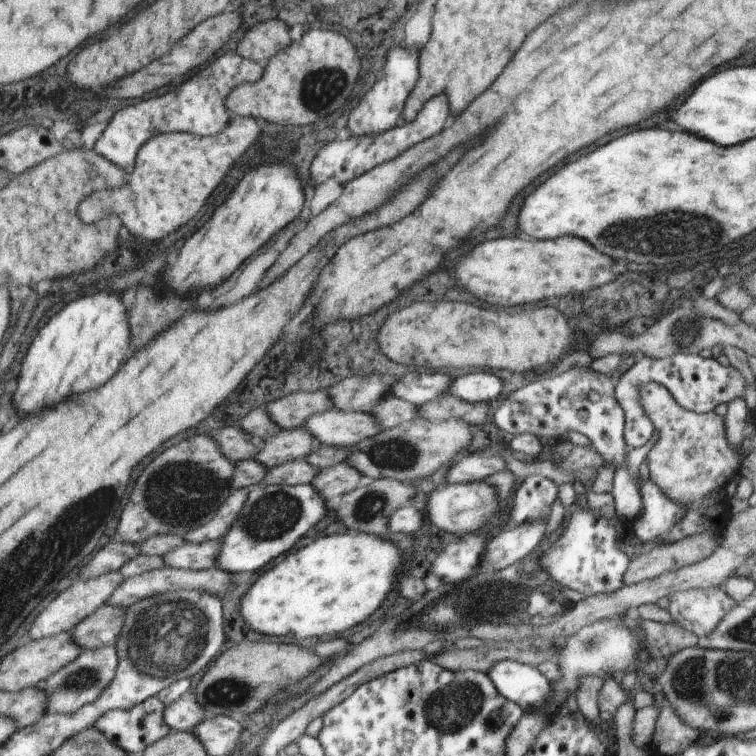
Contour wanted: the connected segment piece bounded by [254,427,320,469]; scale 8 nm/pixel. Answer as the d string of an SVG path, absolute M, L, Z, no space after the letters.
M302 427L282 429L277 435L265 439L264 448L255 456L266 468L306 458L320 446L315 436Z

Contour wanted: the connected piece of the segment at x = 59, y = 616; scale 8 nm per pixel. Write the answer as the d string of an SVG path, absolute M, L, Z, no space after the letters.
M112 571L96 578L82 579L72 583L64 592L61 592L34 621L29 635L34 640L40 640L52 635L72 631L73 628L90 616L95 610L108 602L112 593L126 579L118 571Z

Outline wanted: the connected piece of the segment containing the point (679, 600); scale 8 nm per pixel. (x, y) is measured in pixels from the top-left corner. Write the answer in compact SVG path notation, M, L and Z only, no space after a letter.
M722 587L676 591L667 595L672 620L704 640L736 605Z

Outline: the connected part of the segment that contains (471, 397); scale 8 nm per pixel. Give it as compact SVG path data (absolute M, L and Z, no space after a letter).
M488 372L465 374L453 379L449 392L471 403L489 402L496 398L504 388L504 382Z

